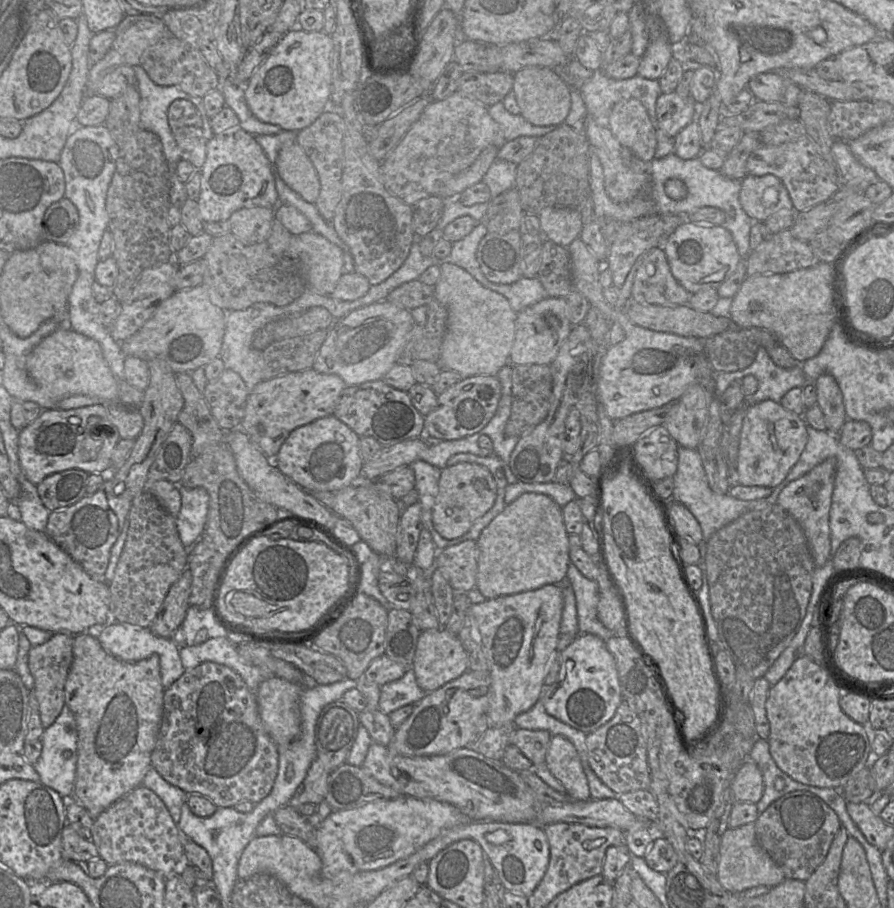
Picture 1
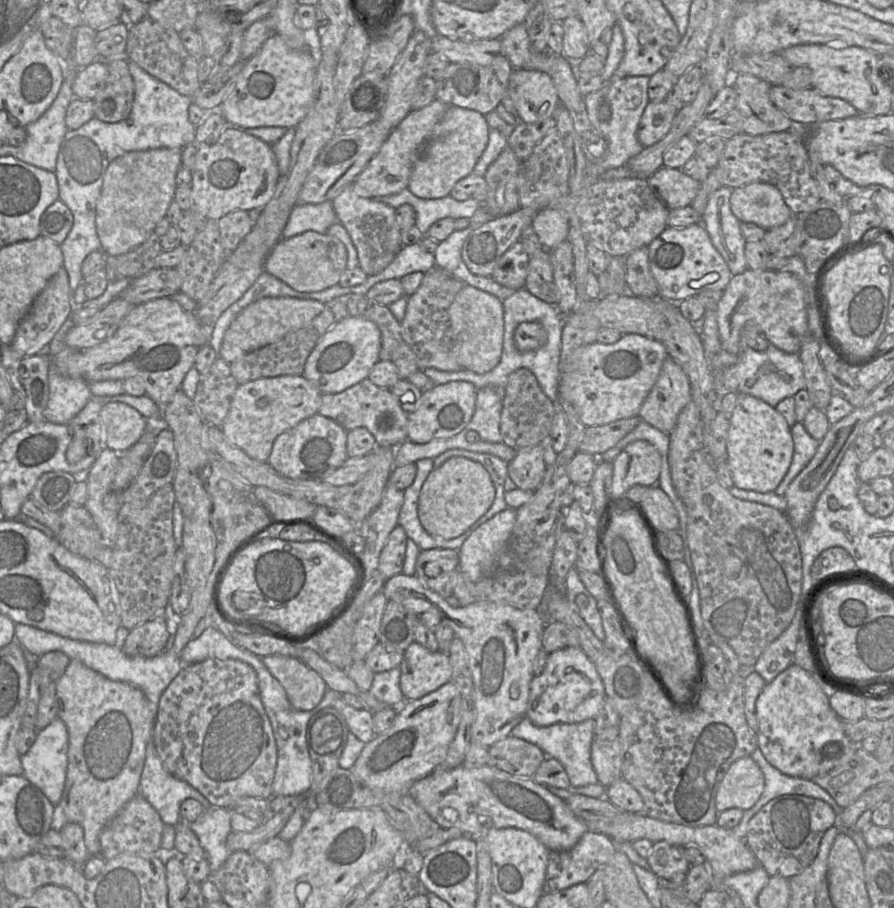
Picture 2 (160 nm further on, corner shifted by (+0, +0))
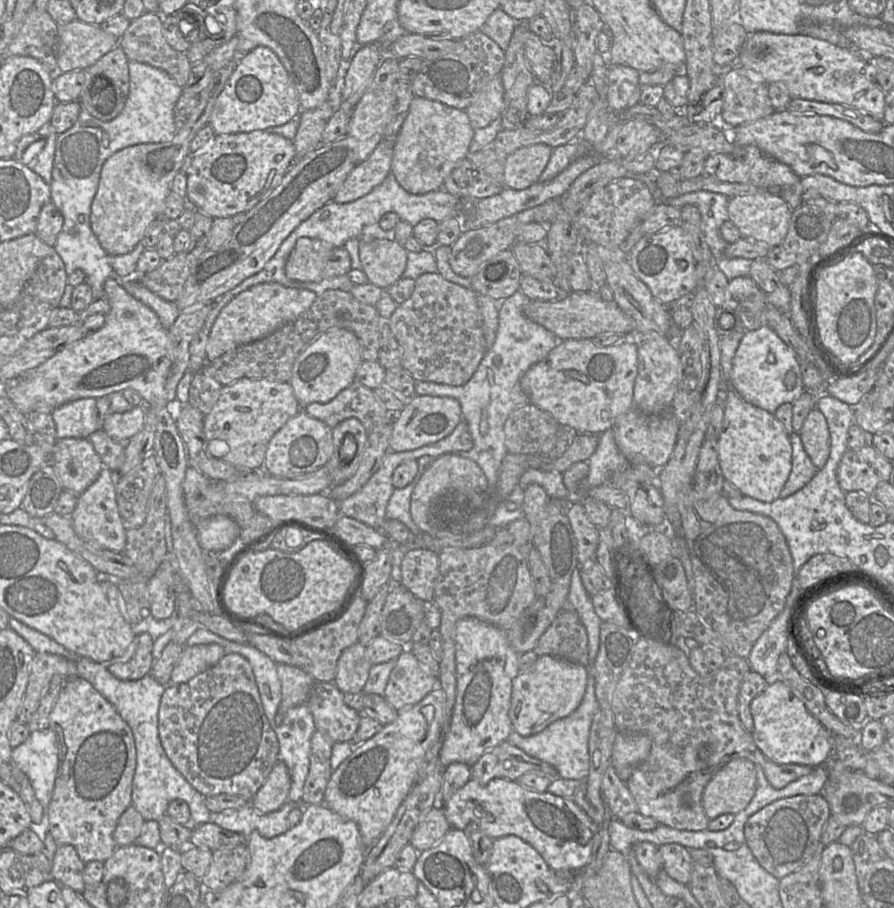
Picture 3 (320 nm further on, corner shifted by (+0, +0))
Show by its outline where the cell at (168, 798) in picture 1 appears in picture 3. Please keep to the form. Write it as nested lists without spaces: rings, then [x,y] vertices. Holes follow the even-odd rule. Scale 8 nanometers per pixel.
[[[13,617],[9,618],[9,627],[19,634],[35,652],[61,655],[76,663],[77,676],[87,680],[117,710],[133,733],[136,747],[136,769],[132,783],[132,806],[145,821],[159,821],[165,814],[171,801],[184,800],[190,810],[191,824],[204,824],[210,821],[211,812],[205,804],[205,796],[195,790],[181,773],[172,765],[162,748],[158,734],[158,711],[161,697],[166,686],[157,682],[151,674],[139,680],[128,681],[114,677],[107,665],[66,649],[47,635],[28,627]]]

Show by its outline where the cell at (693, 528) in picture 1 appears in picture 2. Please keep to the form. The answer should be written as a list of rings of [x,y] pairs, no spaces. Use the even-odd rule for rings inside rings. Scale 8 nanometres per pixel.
[[[650,486],[636,508],[656,529],[678,531],[680,528],[678,513],[659,486]]]

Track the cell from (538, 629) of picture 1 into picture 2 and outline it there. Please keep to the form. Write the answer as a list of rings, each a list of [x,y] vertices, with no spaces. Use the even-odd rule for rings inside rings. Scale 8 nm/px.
[[[399,573],[384,583],[382,592],[388,600],[401,604],[416,615],[437,612],[464,644],[474,686],[476,717],[471,727],[471,743],[490,748],[510,735],[512,729],[526,717],[530,682],[534,677],[533,662],[542,649],[544,623],[536,609],[520,610],[510,605],[495,602],[477,602],[467,606],[452,607],[445,598],[429,589],[416,575]]]

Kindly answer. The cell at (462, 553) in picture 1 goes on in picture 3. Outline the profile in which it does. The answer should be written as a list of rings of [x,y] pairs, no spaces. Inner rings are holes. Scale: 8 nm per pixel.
[[[407,548],[401,563],[401,585],[423,603],[433,603],[438,568],[437,552]]]

